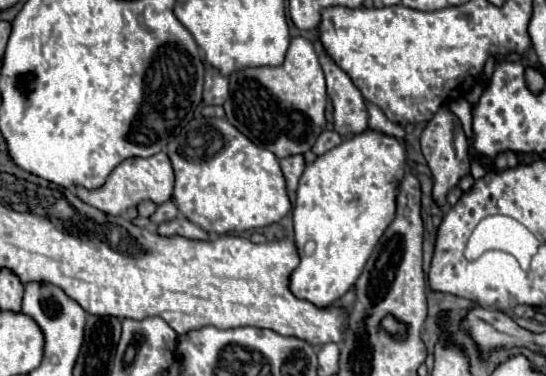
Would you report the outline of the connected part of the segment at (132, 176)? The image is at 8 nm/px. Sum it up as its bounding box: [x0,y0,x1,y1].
[77,153,173,215]

